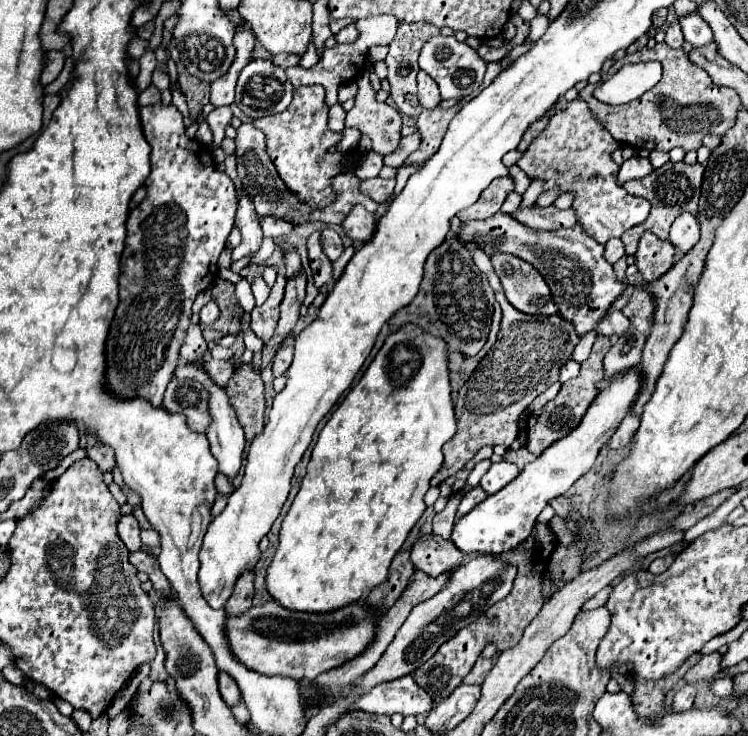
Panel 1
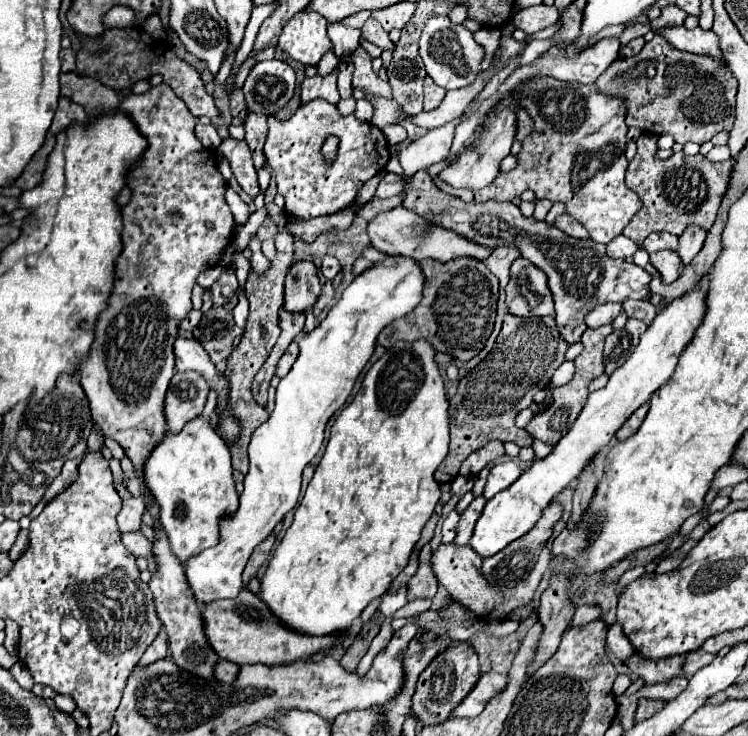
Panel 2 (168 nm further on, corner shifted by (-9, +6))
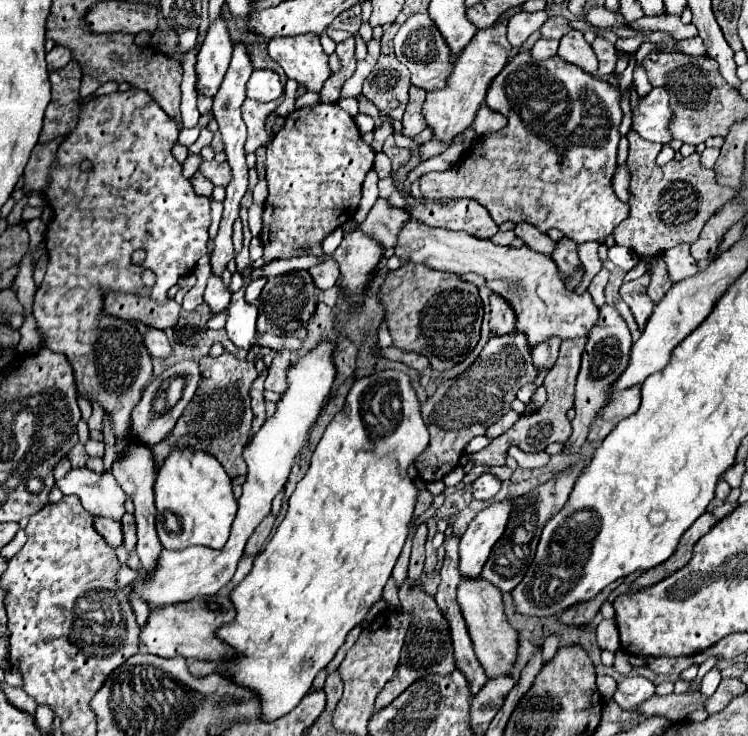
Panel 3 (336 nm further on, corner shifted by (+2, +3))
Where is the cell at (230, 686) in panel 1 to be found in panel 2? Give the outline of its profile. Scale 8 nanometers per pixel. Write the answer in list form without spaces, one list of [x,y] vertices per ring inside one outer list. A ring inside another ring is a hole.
[[[222,659],[222,661],[218,661],[218,665],[216,665],[216,679],[218,679],[220,683],[230,685],[232,681],[236,681],[238,671],[240,671],[238,665],[232,665],[232,661],[224,661],[224,659]]]

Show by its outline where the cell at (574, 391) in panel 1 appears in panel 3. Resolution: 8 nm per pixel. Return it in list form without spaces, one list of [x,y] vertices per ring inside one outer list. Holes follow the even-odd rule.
[[[573,338],[573,340],[563,340],[559,346],[559,358],[557,364],[549,370],[545,376],[545,388],[547,388],[547,402],[533,412],[531,416],[521,416],[505,434],[499,438],[491,440],[487,448],[479,450],[473,454],[475,464],[485,464],[485,466],[503,466],[507,450],[511,446],[519,446],[523,452],[541,452],[553,442],[565,442],[571,436],[571,422],[567,420],[567,410],[573,406],[573,394],[575,394],[575,380],[577,380],[577,368],[581,364],[581,352],[585,346],[585,338]]]

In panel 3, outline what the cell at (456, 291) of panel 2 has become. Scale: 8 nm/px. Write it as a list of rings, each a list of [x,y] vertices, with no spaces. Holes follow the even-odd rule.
[[[407,262],[403,268],[387,274],[379,296],[381,296],[381,302],[387,302],[387,320],[389,320],[389,332],[393,336],[393,346],[427,356],[431,362],[431,368],[435,370],[443,372],[457,366],[459,362],[467,358],[467,354],[479,342],[483,304],[481,304],[477,286],[461,282],[455,274],[433,270],[425,264]]]

